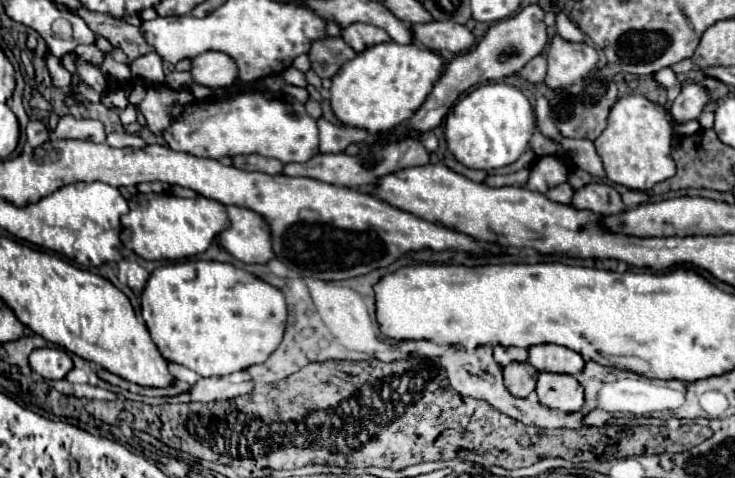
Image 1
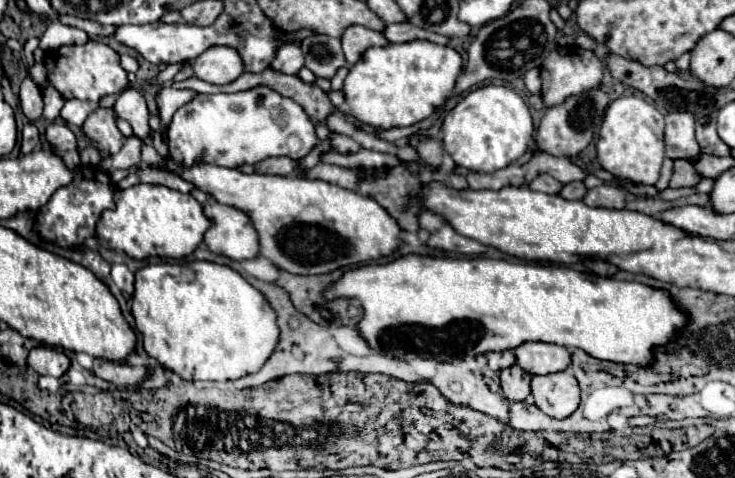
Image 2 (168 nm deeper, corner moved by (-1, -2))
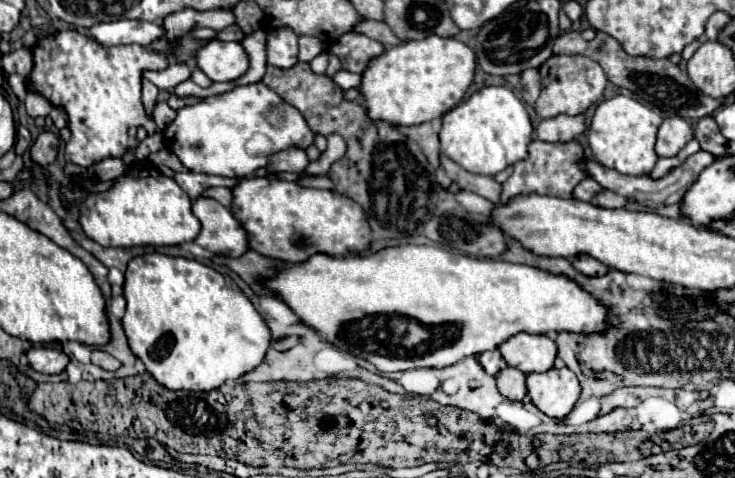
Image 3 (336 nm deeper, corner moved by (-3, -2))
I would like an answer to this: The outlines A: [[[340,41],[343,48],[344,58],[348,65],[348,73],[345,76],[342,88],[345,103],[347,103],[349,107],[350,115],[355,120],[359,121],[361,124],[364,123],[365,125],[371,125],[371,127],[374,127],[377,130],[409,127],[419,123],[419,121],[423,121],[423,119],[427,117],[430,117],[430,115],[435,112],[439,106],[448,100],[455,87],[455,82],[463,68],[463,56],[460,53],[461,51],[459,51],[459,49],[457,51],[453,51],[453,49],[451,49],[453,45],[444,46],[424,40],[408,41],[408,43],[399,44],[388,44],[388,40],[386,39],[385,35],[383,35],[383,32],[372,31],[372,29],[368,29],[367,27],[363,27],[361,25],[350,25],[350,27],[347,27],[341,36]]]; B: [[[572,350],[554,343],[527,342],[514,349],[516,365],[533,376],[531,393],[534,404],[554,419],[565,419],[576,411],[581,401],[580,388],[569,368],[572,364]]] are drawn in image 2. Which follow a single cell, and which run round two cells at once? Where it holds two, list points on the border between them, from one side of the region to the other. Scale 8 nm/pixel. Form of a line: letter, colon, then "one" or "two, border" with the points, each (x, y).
A: two, border (387, 43), (385, 46), (371, 46), (348, 68)
B: two, border (568, 369), (548, 374), (535, 374), (533, 376)

